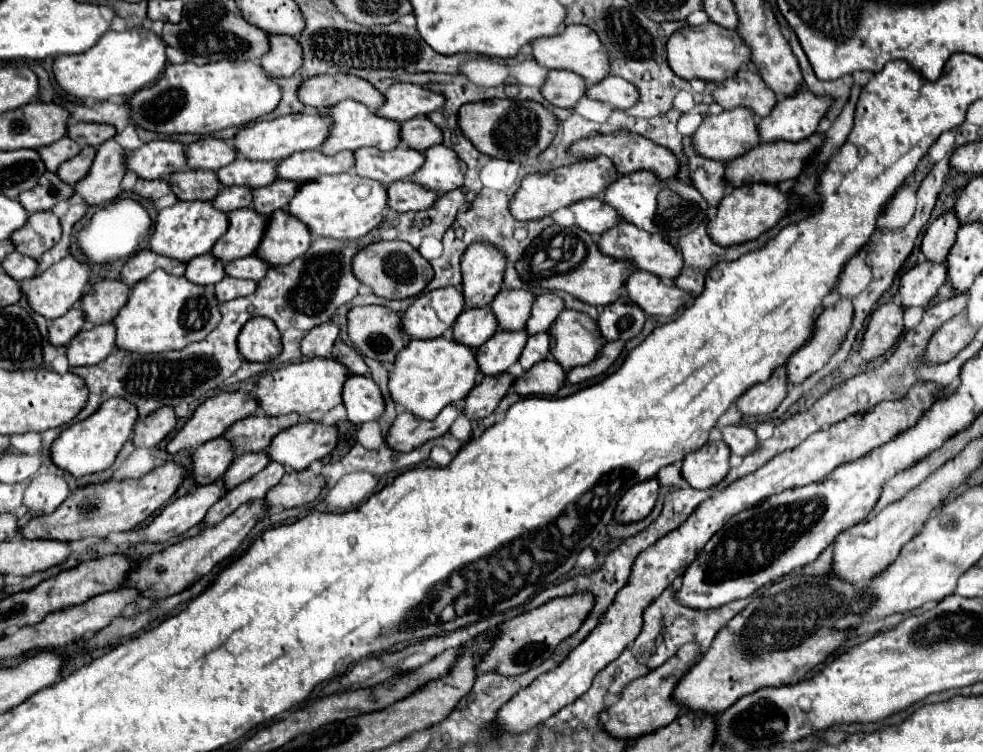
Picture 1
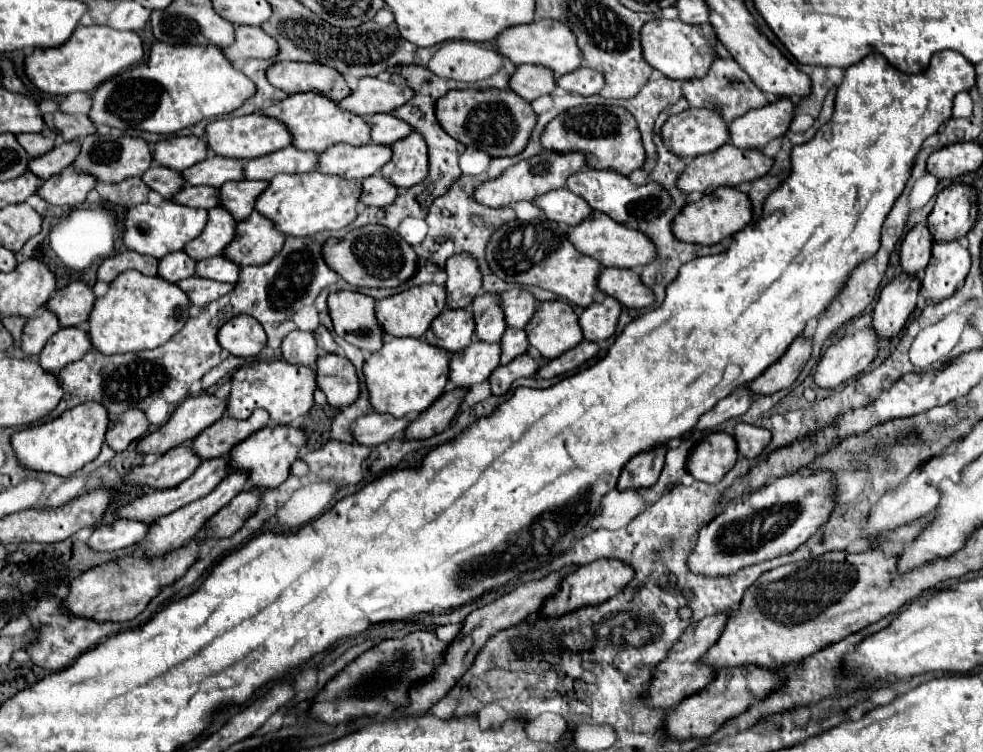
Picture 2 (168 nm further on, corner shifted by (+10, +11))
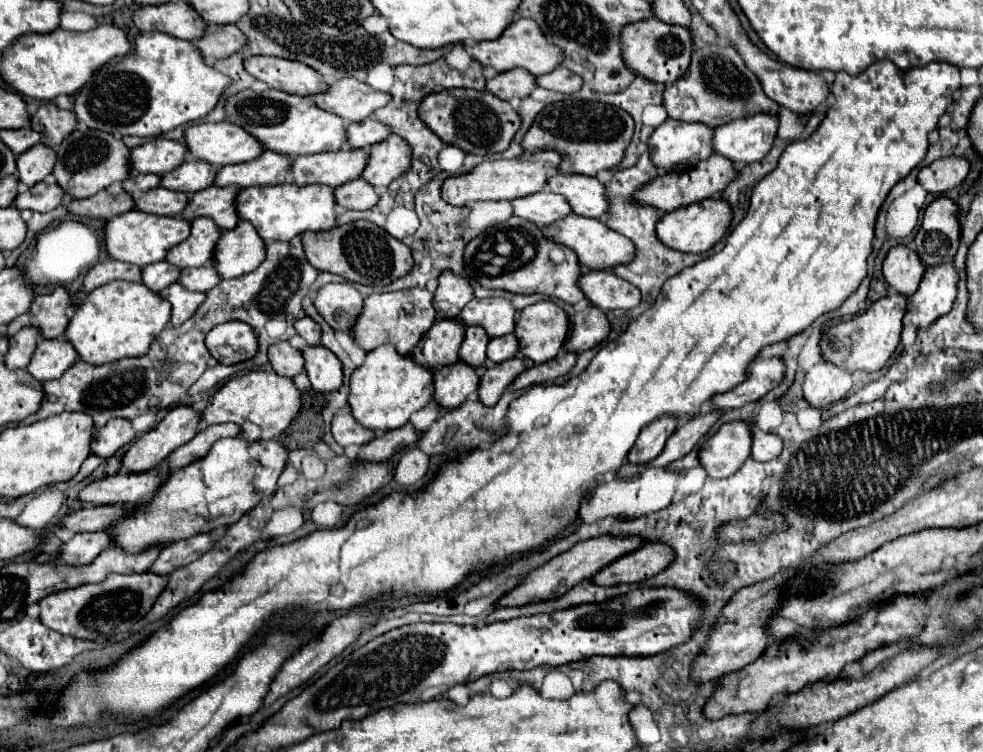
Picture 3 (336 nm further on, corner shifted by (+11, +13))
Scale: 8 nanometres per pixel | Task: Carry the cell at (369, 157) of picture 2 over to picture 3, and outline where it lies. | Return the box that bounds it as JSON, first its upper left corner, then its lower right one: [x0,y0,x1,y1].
[292,149,368,187]

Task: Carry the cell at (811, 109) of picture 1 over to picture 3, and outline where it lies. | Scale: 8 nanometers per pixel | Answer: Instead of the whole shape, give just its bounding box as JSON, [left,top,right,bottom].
[714,115,778,163]

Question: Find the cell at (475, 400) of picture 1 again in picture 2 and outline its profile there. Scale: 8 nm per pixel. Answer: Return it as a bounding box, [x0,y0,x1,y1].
[405,389,467,441]

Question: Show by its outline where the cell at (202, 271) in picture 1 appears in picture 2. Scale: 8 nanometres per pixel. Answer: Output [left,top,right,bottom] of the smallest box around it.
[157,251,195,283]

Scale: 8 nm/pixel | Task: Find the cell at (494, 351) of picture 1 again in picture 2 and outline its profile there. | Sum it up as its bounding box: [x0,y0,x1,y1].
[449,341,501,387]

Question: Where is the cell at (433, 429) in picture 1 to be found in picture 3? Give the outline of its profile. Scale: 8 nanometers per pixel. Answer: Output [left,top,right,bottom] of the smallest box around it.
[332,411,376,447]

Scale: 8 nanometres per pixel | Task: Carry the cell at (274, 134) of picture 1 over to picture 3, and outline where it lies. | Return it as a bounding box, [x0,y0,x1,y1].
[184,121,264,167]

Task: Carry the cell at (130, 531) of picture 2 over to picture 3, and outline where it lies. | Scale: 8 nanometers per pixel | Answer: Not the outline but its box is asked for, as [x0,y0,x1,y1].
[60,531,114,565]

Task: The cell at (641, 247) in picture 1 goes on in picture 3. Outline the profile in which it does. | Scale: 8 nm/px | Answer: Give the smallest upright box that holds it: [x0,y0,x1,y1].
[542,213,634,269]

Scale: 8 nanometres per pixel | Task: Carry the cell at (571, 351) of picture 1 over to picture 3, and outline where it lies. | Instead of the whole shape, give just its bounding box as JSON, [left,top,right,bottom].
[516,299,568,363]

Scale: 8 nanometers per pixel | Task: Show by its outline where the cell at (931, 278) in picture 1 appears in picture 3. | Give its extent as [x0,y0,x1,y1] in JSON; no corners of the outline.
[820,293,908,373]

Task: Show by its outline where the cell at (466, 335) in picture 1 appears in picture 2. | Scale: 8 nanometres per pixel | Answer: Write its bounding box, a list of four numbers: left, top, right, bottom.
[427,309,473,353]

